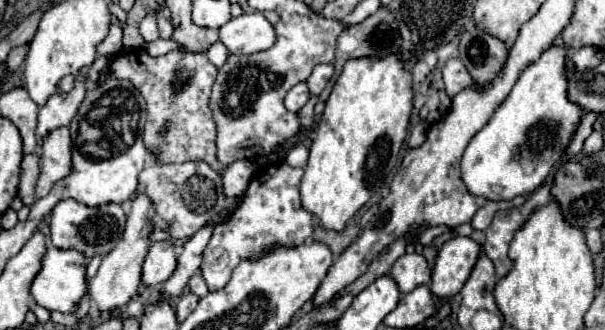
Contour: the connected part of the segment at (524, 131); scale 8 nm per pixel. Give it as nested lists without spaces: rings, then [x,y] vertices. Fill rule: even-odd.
[[[551,45],[547,51],[543,51],[543,55],[521,73],[519,81],[513,85],[507,99],[495,109],[489,123],[471,139],[461,159],[461,177],[471,195],[483,195],[491,201],[513,199],[517,195],[529,197],[539,185],[545,183],[551,169],[555,169],[557,161],[569,147],[583,115],[579,103],[573,103],[567,95],[569,87],[565,67],[567,55],[569,55],[567,45]]]

